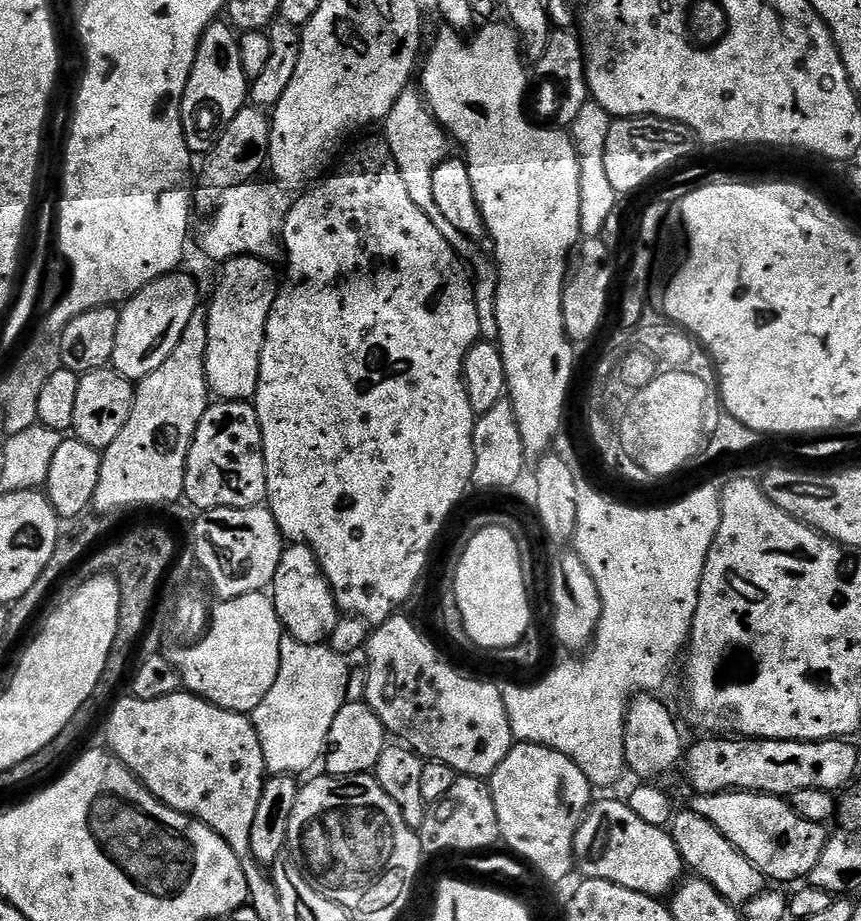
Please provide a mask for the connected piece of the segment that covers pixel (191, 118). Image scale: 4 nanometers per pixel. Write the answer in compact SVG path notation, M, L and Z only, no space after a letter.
M217 22L202 34L196 51L196 61L186 82L184 97L180 103L182 134L188 151L207 154L220 141L226 126L246 107L250 96L249 81L240 70L240 49L233 29L227 23Z

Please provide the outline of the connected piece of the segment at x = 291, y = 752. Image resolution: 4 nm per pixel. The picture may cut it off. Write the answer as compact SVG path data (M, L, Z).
M287 634L281 637L274 685L250 713L267 773L292 778L297 775L295 772L304 772L321 763L330 726L334 726L334 718L346 703L344 681L350 674L348 663L327 643L302 644Z

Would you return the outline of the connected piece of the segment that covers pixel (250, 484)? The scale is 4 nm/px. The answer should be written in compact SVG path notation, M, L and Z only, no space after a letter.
M212 402L209 403L206 414L202 414L202 422L198 422L198 430L188 451L183 494L183 499L189 500L197 508L197 513L212 512L216 508L254 508L265 503L268 491L264 447L260 441L259 424L255 419L249 418L253 412L253 405L248 402Z

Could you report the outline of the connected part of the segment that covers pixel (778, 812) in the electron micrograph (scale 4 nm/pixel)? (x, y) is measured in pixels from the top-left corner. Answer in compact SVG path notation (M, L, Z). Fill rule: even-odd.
M726 791L719 795L701 795L696 801L695 813L726 837L740 856L769 881L796 880L806 875L819 860L821 863L825 855L830 838L825 825L804 819L789 801L788 805L774 794Z

